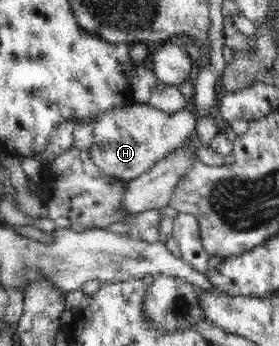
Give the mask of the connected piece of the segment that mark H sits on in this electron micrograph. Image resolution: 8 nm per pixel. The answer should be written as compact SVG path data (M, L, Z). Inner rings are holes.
M134 100L131 101L133 103L130 105L121 105L119 108L105 111L96 116L93 141L89 149L89 155L91 155L95 166L99 167L103 173L113 175L113 177L125 182L129 182L140 174L147 172L160 158L182 145L194 132L195 126L195 116L189 110L181 109L173 114L165 114L165 112L155 109L149 102L138 103Z

